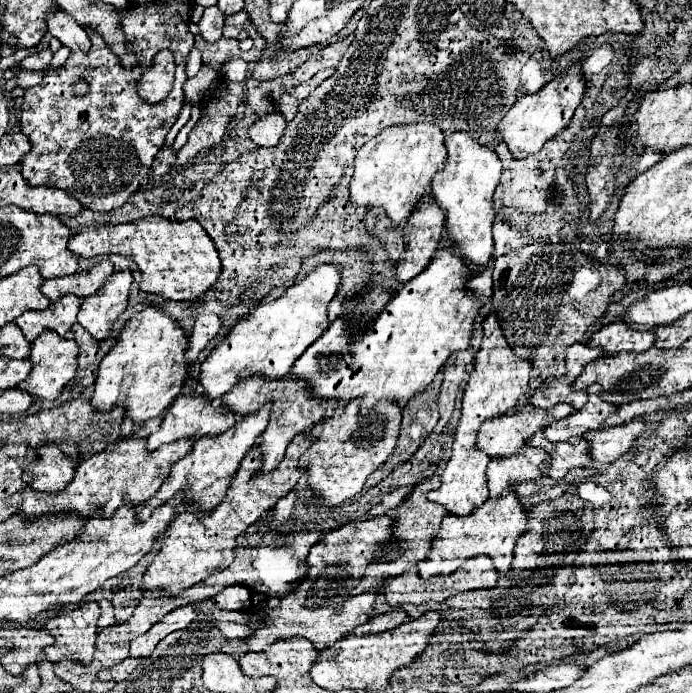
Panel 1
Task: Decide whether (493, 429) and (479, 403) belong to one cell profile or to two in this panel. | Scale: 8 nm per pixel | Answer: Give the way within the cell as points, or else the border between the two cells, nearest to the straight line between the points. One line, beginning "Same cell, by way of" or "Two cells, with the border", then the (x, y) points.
Two cells, with the border (491, 459), (477, 447), (480, 426), (485, 421), (505, 416), (517, 410)

